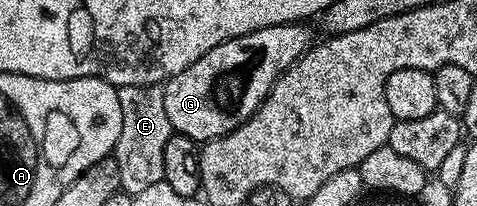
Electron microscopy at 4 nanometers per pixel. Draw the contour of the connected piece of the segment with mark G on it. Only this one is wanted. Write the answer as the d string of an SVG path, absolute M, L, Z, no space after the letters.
M311 24L271 25L250 35L218 43L198 63L163 82L167 118L173 130L197 143L213 141L234 131L258 111L274 83L314 44Z

